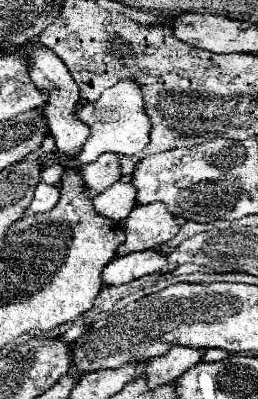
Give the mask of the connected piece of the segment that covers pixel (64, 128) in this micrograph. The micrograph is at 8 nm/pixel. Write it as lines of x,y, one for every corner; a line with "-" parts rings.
25,42
21,46
21,52
25,56
25,62
27,62
27,70
29,70
29,78
31,82
49,96
49,100
45,102
43,106
43,116
47,118
49,122
49,130
55,138
55,144
61,152
67,152
67,154
75,154
79,152
79,148
83,146
83,140
87,140
89,132
87,132
87,126
77,120
75,116
75,106
77,106
77,100
79,100
79,88
75,84
75,80
71,78
67,66
63,64
63,60
47,46
35,46
33,42

